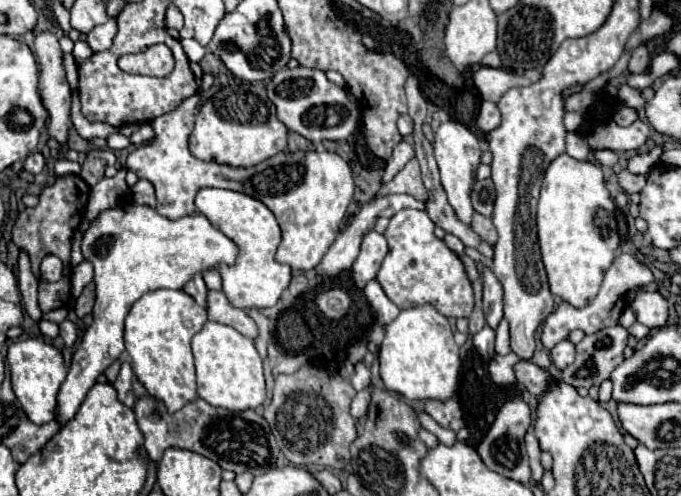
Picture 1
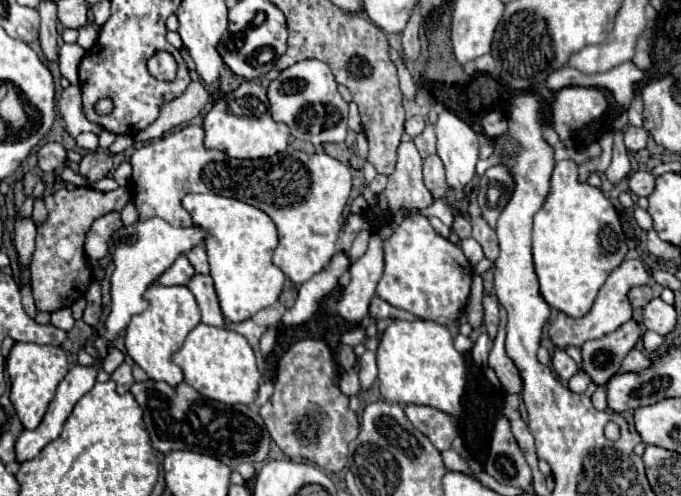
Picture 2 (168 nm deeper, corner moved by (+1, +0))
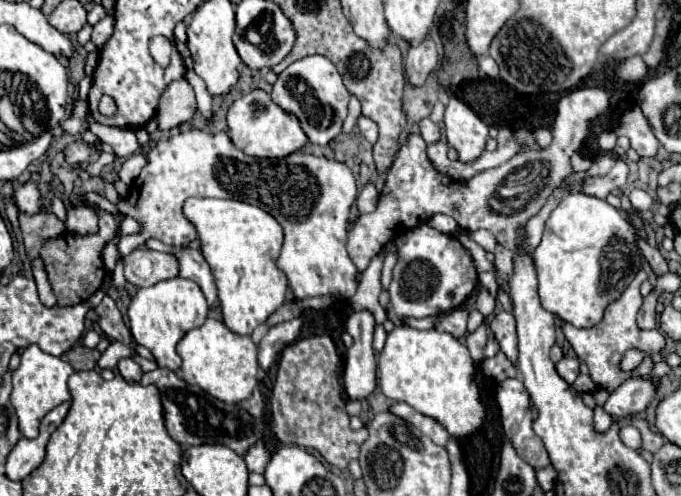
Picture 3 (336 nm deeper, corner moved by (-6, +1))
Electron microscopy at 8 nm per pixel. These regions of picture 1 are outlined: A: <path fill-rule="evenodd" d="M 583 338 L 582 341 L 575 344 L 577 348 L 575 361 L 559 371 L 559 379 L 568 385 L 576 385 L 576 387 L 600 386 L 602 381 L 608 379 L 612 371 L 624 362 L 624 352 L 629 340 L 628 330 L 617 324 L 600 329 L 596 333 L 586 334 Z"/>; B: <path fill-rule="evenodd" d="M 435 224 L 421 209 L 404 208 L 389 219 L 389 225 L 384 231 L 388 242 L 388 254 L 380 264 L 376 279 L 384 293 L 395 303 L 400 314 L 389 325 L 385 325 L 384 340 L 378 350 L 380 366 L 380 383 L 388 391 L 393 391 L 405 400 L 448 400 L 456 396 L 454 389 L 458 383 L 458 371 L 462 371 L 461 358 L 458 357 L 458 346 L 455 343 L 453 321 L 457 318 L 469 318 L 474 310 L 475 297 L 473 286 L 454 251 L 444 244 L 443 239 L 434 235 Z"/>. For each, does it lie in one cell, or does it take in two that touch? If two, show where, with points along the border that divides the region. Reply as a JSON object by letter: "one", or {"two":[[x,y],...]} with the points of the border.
{"A":"one","B":{"two":[[401,310],[417,304],[430,302],[452,321]]}}

